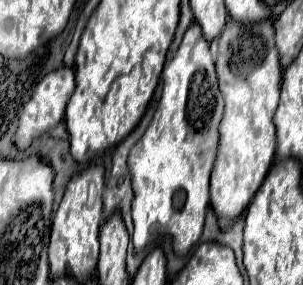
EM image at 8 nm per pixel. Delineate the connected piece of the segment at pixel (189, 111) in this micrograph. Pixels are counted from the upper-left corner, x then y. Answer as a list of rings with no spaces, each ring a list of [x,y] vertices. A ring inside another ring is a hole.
[[[194,23],[188,27],[178,53],[174,55],[172,63],[162,71],[164,89],[158,103],[158,109],[154,113],[154,119],[142,139],[132,147],[128,157],[128,167],[132,175],[132,219],[134,219],[134,251],[140,253],[154,237],[158,235],[170,235],[174,241],[174,249],[178,255],[186,255],[190,247],[200,239],[204,229],[204,217],[210,203],[208,183],[210,183],[210,171],[216,161],[218,153],[218,141],[220,141],[220,121],[224,115],[224,97],[218,89],[218,77],[216,77],[216,61],[210,53],[210,43],[204,39],[202,29]],[[182,193],[184,203],[180,207],[174,205],[174,195]]]

